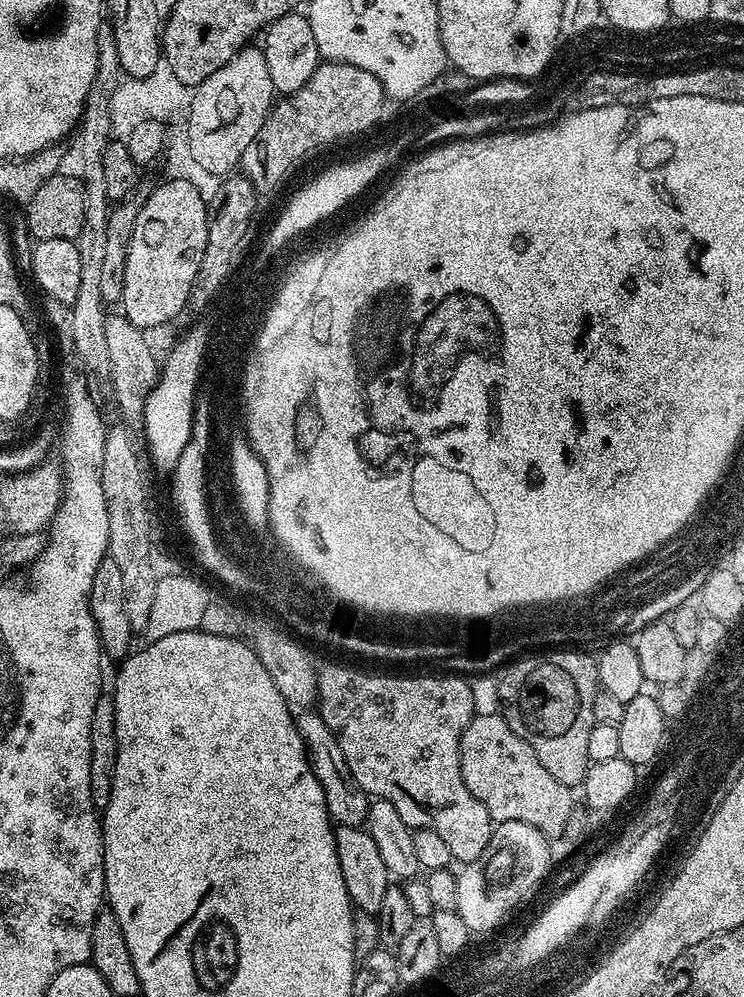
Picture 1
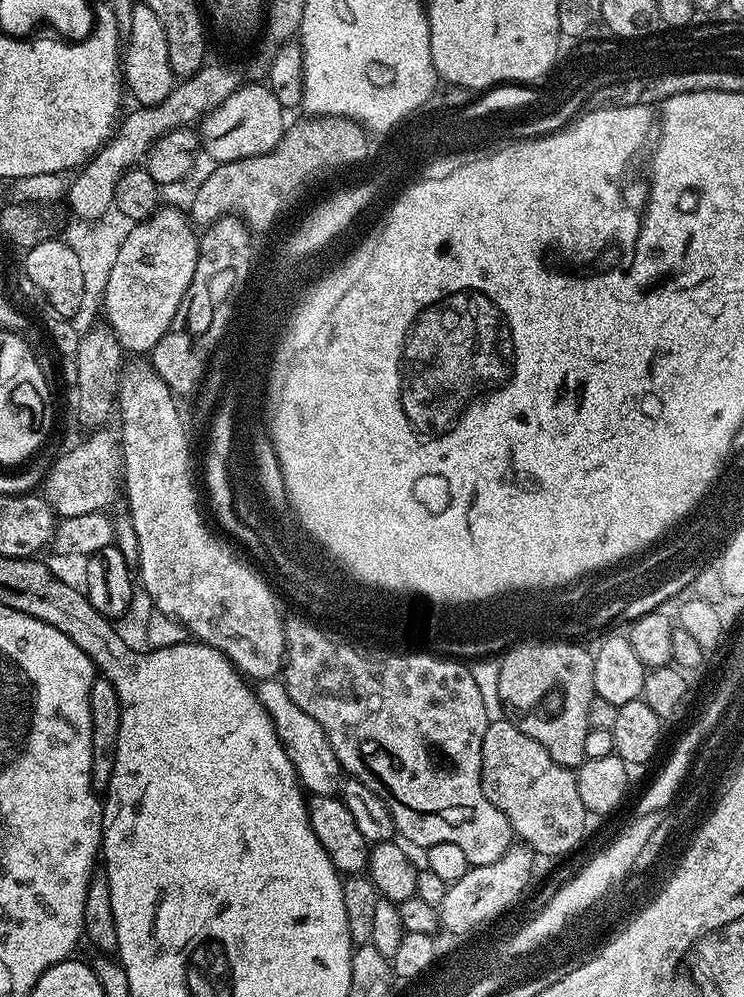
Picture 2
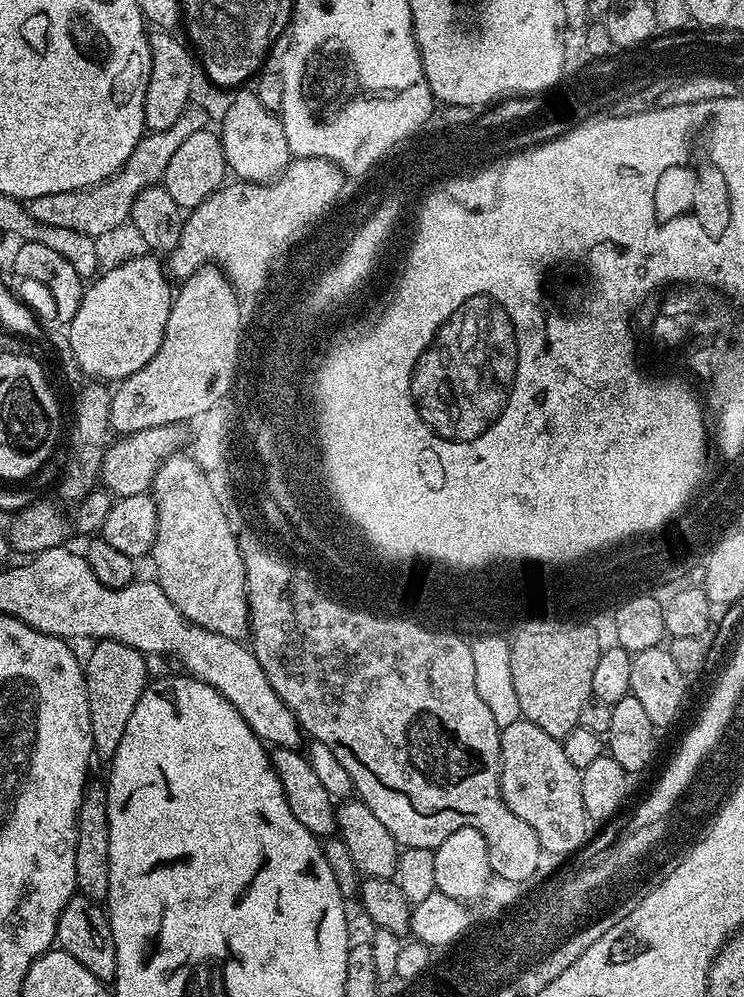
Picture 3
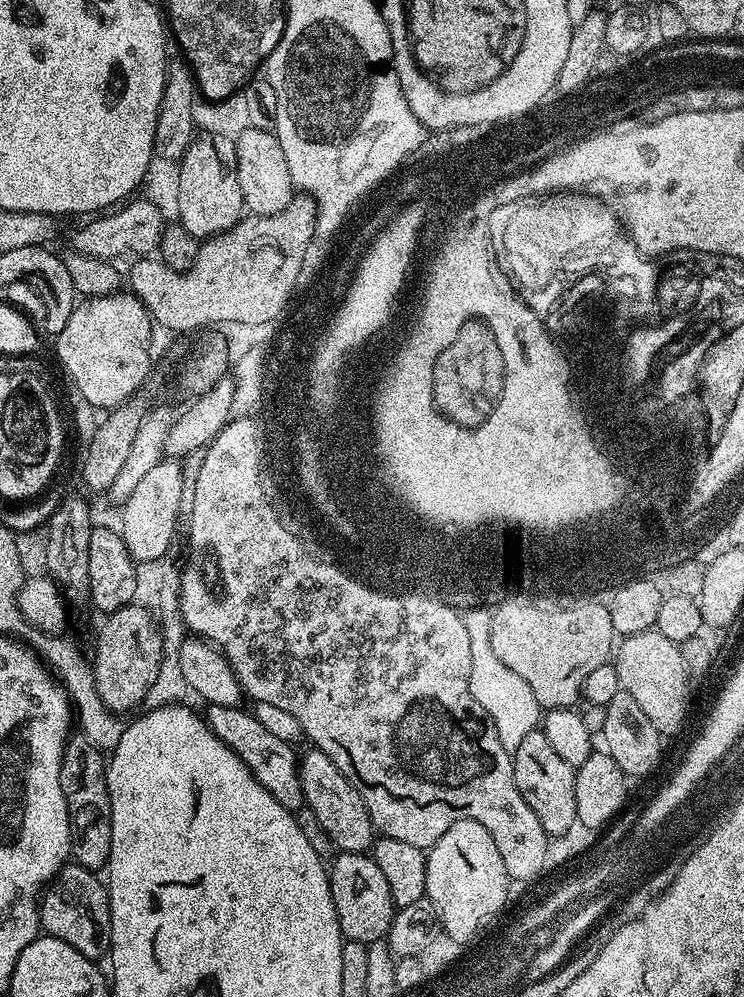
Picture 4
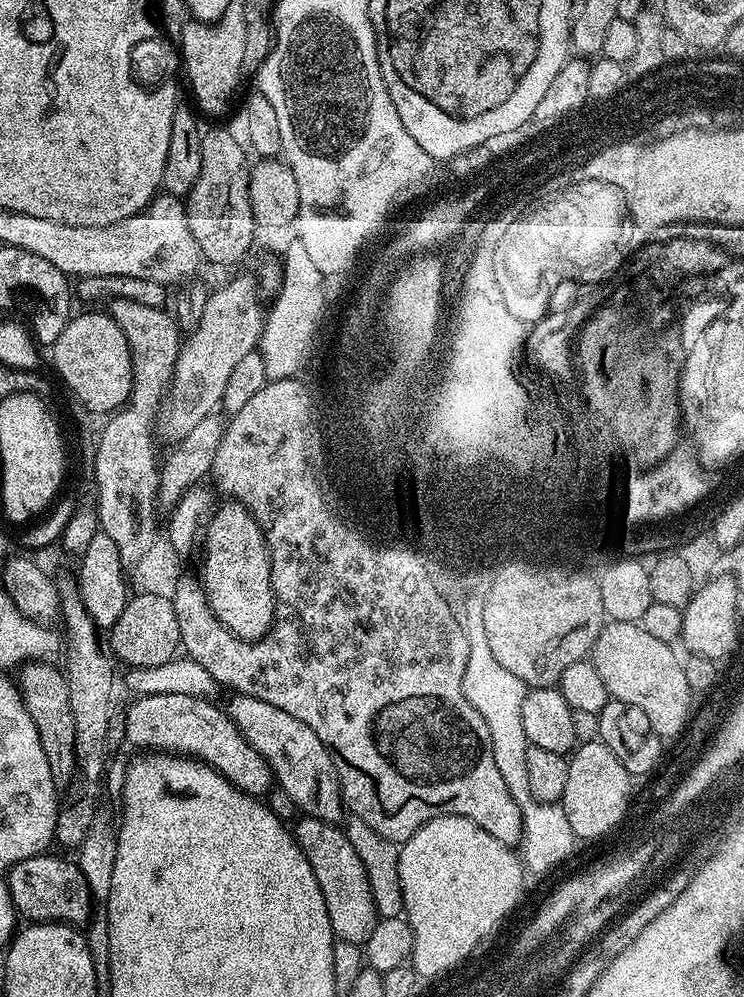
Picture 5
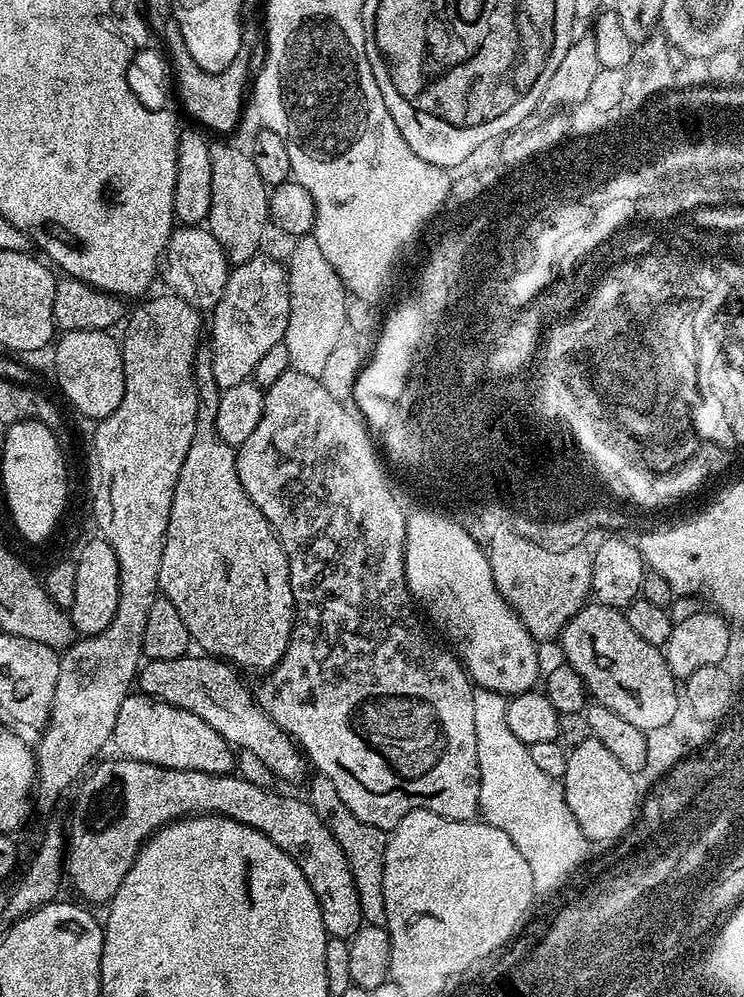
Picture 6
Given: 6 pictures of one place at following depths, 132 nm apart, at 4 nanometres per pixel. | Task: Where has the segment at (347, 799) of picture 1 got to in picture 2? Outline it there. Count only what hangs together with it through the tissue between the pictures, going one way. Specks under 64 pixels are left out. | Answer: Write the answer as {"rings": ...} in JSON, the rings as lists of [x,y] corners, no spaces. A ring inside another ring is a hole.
{"rings":[[[283,679],[259,681],[254,691],[266,714],[270,714],[274,722],[274,730],[300,779],[301,789],[315,796],[337,795],[341,791],[342,769],[322,726],[318,726],[318,722],[314,722],[314,718],[310,718],[310,714],[306,714],[306,710],[302,710],[302,706],[298,706],[294,698],[290,698]]]}

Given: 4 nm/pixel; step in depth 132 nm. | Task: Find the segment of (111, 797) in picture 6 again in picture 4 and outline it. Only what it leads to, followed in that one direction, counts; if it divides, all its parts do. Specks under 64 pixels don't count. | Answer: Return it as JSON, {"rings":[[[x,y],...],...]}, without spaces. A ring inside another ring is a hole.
{"rings":[[[337,851],[331,857],[327,873],[330,894],[334,898],[334,910],[338,914],[338,926],[345,941],[353,940],[369,945],[375,940],[385,939],[398,909],[392,901],[390,885],[382,870],[378,870],[378,866],[372,861],[371,855]]]}

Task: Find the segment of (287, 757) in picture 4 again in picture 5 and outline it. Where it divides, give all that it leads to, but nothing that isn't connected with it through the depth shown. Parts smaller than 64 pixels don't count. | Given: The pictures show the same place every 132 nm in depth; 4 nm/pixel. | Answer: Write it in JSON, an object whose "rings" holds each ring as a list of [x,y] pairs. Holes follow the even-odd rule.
{"rings":[[[154,693],[141,695],[134,701],[124,716],[124,736],[134,747],[140,748],[136,750],[199,760],[248,796],[264,798],[273,789],[273,774],[266,758],[239,732],[227,711],[219,709],[211,699]]]}

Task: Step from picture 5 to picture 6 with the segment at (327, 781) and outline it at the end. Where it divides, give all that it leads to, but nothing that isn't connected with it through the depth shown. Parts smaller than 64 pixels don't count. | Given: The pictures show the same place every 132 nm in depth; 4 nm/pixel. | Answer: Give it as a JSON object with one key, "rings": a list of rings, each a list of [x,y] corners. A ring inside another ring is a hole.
{"rings":[[[207,654],[197,655],[147,661],[137,675],[139,691],[198,715],[232,747],[250,752],[264,762],[279,781],[303,781],[308,763],[299,745],[256,703],[253,691],[244,686],[237,669],[222,659]]]}

